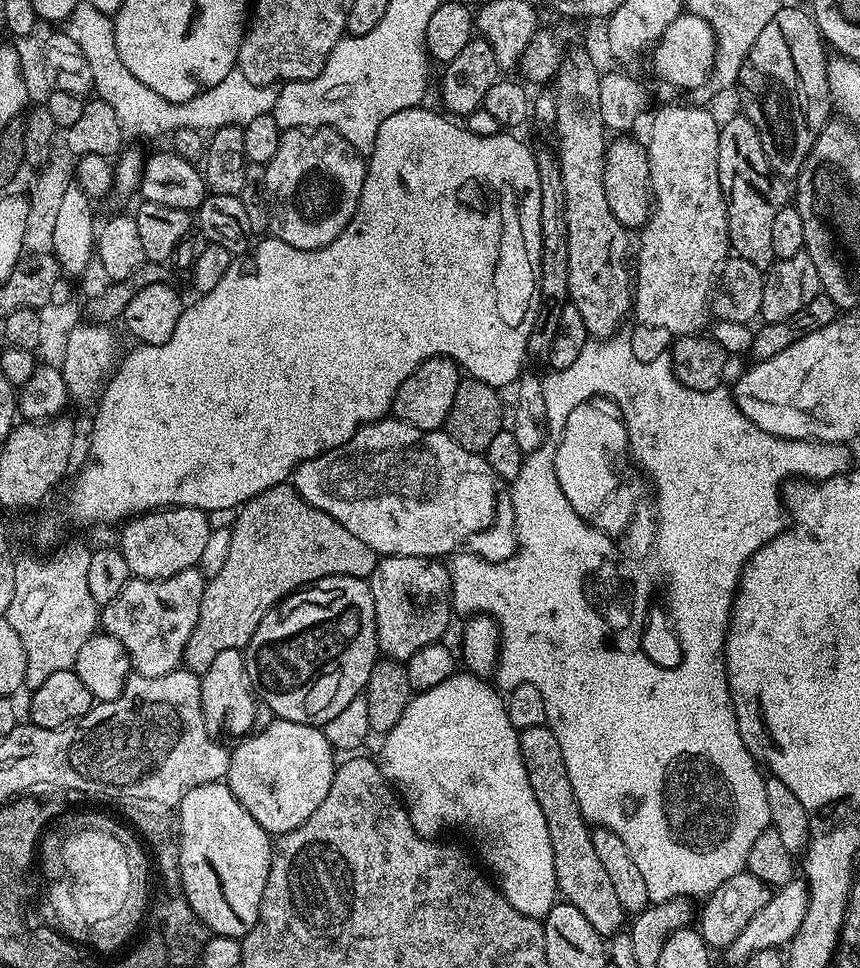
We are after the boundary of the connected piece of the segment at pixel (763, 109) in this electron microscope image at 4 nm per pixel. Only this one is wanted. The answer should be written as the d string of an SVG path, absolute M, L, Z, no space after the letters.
M785 6L778 10L778 14L774 14L774 18L770 18L770 22L766 22L765 28L762 29L762 34L758 34L758 42L754 42L754 46L750 50L748 60L742 66L740 71L739 87L744 87L740 92L740 104L743 115L750 118L750 122L754 122L754 126L758 130L758 138L762 138L762 150L766 150L766 158L770 162L772 169L776 171L778 176L785 178L795 178L802 170L802 162L806 162L806 158L810 154L810 146L814 146L816 136L824 128L825 124L830 119L830 97L828 95L828 61L829 53L824 53L826 49L826 41L820 34L820 27L817 26L811 11L800 8L791 8Z

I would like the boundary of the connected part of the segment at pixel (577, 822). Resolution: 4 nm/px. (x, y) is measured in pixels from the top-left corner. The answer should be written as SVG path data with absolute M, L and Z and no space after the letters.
M547 726L522 728L519 733L526 778L530 778L530 790L534 790L542 818L546 818L546 830L550 830L557 893L567 903L578 906L579 912L600 936L611 938L625 927L626 913L622 903L618 902L614 885L610 883L610 874L606 874L606 866L602 866L594 850L592 828L584 819L578 798L574 798L574 786L570 786L570 774L566 774L566 762L562 758L562 746L558 746L558 738L554 738Z

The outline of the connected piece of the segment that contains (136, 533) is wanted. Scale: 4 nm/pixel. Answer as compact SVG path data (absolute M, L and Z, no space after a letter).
M175 506L155 512L141 512L139 516L131 517L120 530L120 553L126 558L126 566L130 566L137 580L161 580L187 568L197 567L212 533L208 513L200 508Z

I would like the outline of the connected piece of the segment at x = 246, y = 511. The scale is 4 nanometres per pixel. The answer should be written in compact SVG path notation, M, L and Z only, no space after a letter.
M291 483L276 484L270 490L258 494L253 500L241 504L236 512L236 521L231 526L230 550L226 553L226 562L218 574L214 574L204 585L202 606L198 610L198 622L194 626L194 634L190 634L190 642L186 642L183 667L189 672L203 674L222 654L222 650L243 650L254 638L254 630L258 630L258 622L266 618L266 614L291 592L327 576L353 576L359 580L368 580L376 569L377 552L362 538L350 534L342 522L330 518L322 510L310 506Z

